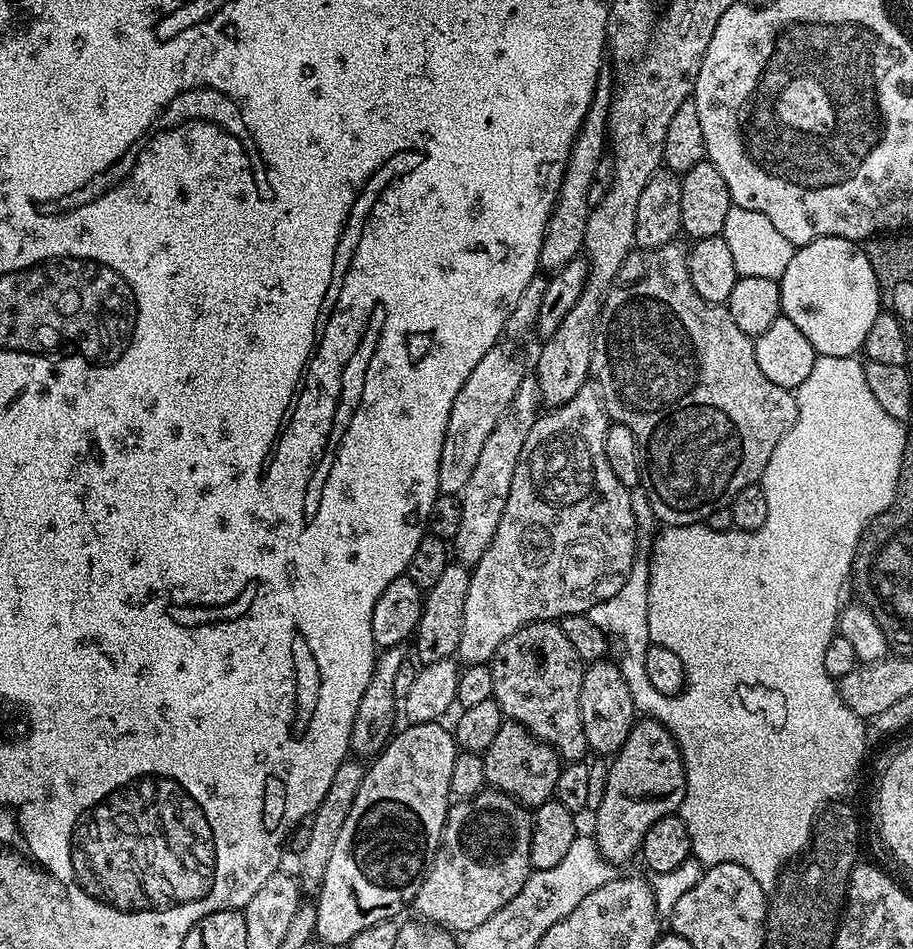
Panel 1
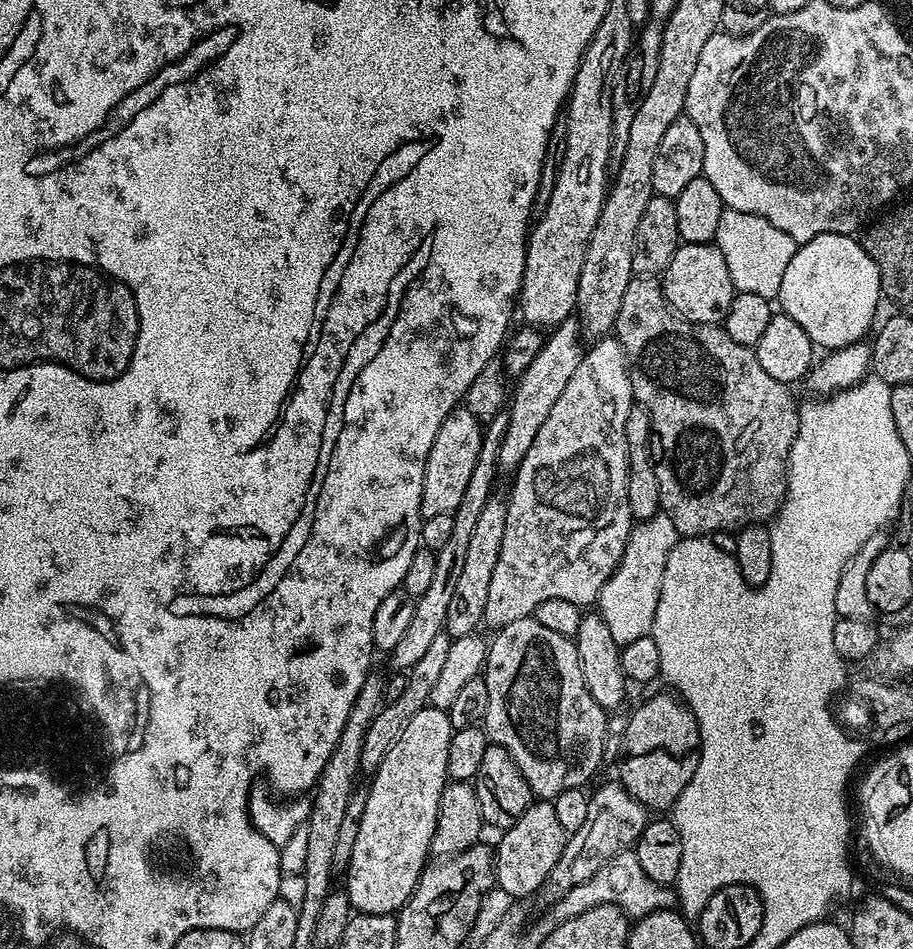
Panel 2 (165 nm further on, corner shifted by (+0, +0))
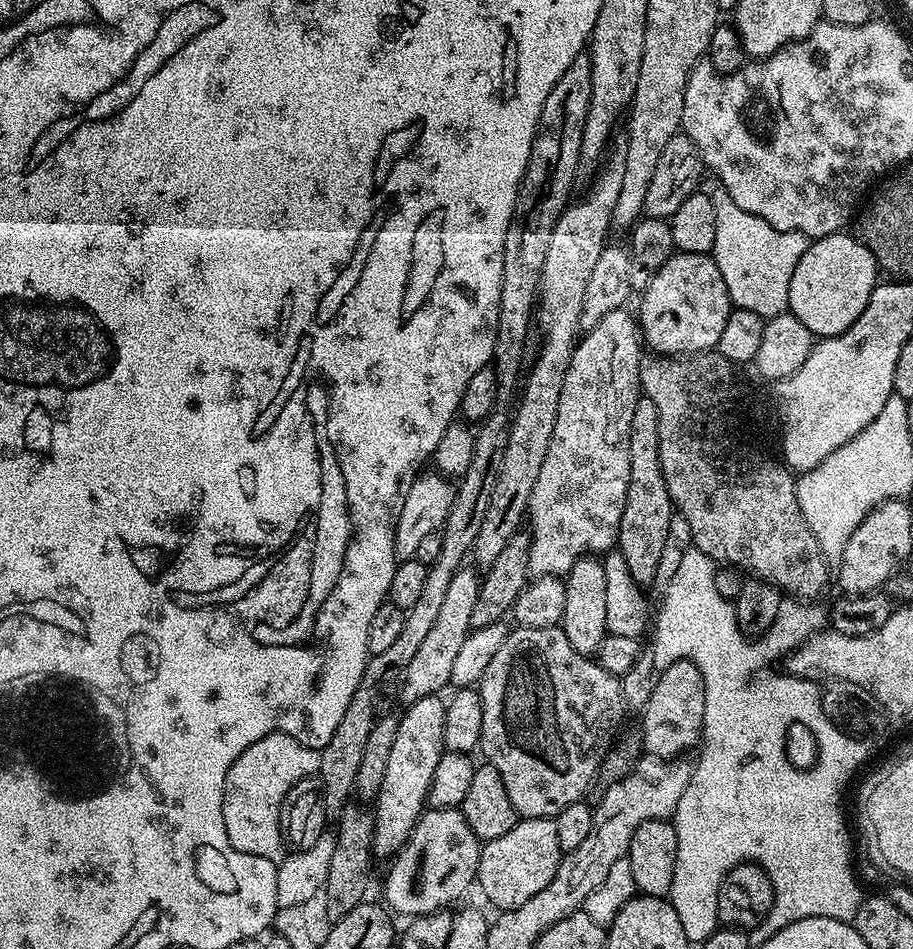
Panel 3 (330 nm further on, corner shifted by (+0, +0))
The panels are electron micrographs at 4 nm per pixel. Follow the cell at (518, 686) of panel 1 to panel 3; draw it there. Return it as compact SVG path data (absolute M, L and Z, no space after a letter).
M516 626L509 631L506 642L498 646L498 654L490 658L478 691L482 698L479 751L484 752L483 759L502 774L506 794L510 794L517 817L525 820L555 818L568 804L584 800L592 780L594 784L597 779L601 762L621 731L620 719L626 715L620 677L602 670L593 657L578 654L559 626Z

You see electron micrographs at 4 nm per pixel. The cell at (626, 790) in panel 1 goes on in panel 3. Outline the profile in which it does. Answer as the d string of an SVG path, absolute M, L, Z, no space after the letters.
M679 660L659 669L654 679L654 690L650 690L650 702L646 702L639 713L638 732L642 737L643 751L649 756L680 758L692 747L695 749L702 740L705 702L702 674L692 660Z

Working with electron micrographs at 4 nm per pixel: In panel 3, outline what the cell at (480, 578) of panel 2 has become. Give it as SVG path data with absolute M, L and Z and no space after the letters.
M616 143L611 145L602 167L595 173L597 176L593 178L588 193L577 204L576 201L569 203L554 226L554 234L550 234L550 250L546 253L546 266L542 266L538 293L538 330L540 326L540 336L544 341L536 352L532 369L529 372L527 369L523 377L515 401L516 413L513 411L510 416L506 450L502 454L500 469L496 471L496 481L490 490L486 518L482 518L478 538L472 543L471 559L476 559L475 563L481 564L480 566L497 561L498 554L502 554L509 538L521 531L526 520L528 499L534 490L534 482L538 482L538 470L542 470L546 450L550 450L550 434L554 434L554 418L558 418L562 382L566 378L572 351L576 348L582 330L580 314L586 285L602 250L609 243L612 211L618 202L618 193L622 190L626 154L623 143Z

